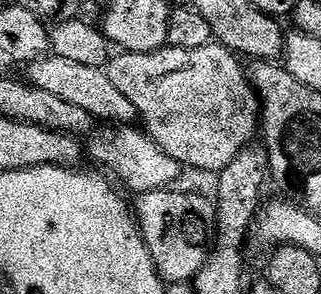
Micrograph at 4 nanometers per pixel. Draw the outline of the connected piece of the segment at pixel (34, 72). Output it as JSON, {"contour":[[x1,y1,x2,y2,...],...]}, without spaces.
{"contour":[[49,54,27,65,26,72,28,72,27,83,38,86,38,90,46,90,57,98,62,98,62,102,71,102,74,106,86,110,86,114,90,114,93,121,128,126,137,119,134,106,130,106,130,100,124,94,119,93,114,87,114,82,110,82,104,68,82,66,81,63,70,62,67,58]]}

